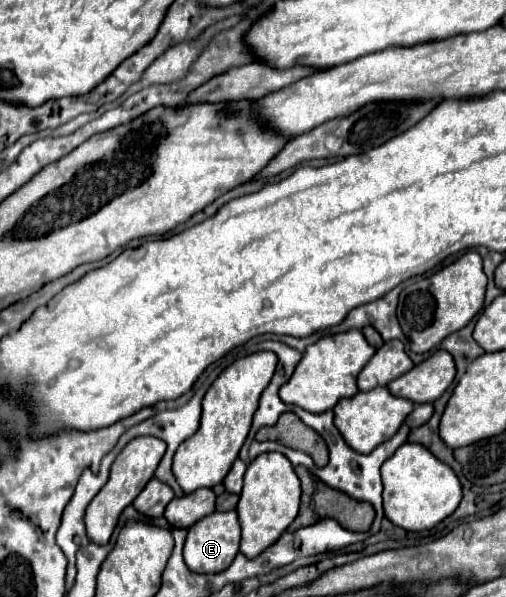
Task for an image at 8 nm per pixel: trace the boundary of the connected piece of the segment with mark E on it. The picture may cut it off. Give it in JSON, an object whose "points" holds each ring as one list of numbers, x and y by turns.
{"points":[[214,511,188,529,184,545,184,561,194,573,220,573,230,567,240,545,240,523,236,511]]}

